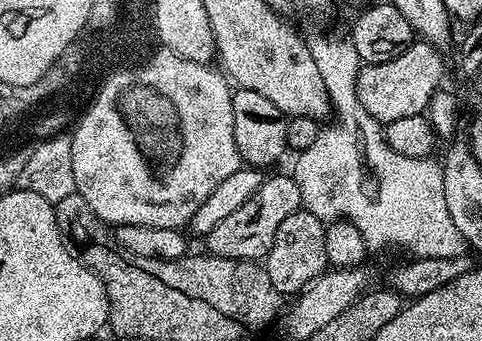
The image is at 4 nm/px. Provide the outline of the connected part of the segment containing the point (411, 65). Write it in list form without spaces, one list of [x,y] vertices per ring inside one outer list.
[[[420,39],[413,42],[409,49],[402,51],[402,55],[398,55],[386,63],[361,64],[358,75],[358,97],[362,99],[362,107],[366,107],[366,111],[370,111],[374,120],[387,123],[394,119],[406,119],[410,115],[418,115],[427,110],[431,97],[441,86],[440,81],[444,73],[444,61],[435,49],[437,48],[431,42]]]

